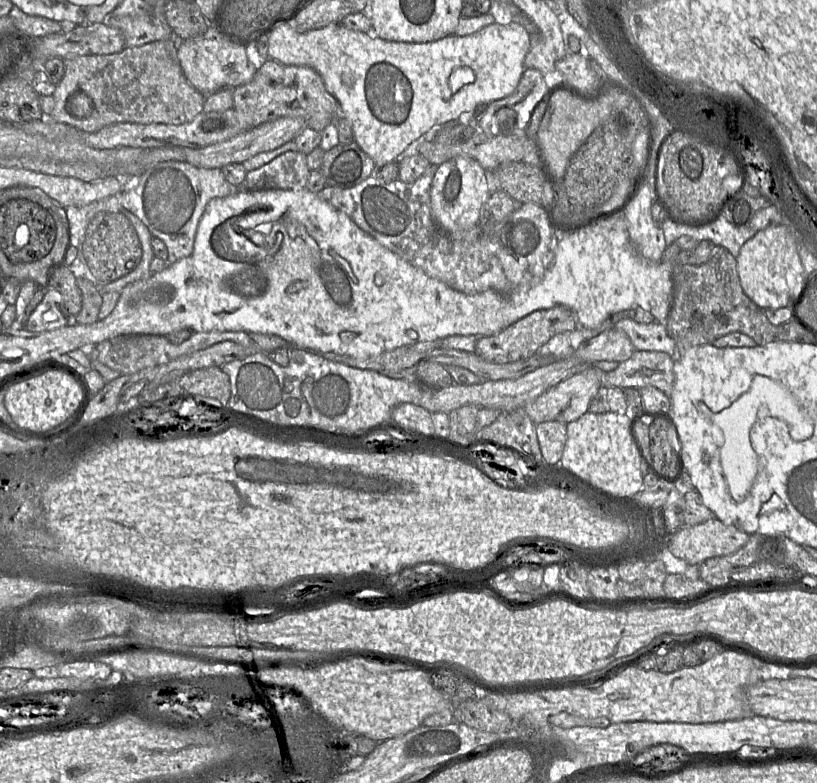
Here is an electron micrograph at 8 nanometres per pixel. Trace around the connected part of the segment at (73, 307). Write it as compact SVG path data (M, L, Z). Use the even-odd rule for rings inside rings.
M63 264L52 269L49 275L48 287L58 291L71 317L75 317L82 307L82 295L76 283L74 274Z

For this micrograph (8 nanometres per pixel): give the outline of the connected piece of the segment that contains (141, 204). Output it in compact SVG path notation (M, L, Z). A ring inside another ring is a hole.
M180 161L160 162L136 177L121 178L121 180L124 182L123 190L116 195L116 202L135 215L148 228L152 237L160 239L165 244L168 251L168 264L192 254L198 224L209 201L227 197L235 190L227 183L220 169L199 168Z

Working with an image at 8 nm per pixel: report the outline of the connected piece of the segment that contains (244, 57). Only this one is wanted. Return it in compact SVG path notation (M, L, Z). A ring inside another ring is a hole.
M209 22L204 34L177 40L177 55L185 77L197 91L203 94L235 88L252 80L257 73L257 69L249 61L246 47L221 36L214 28L214 24Z

